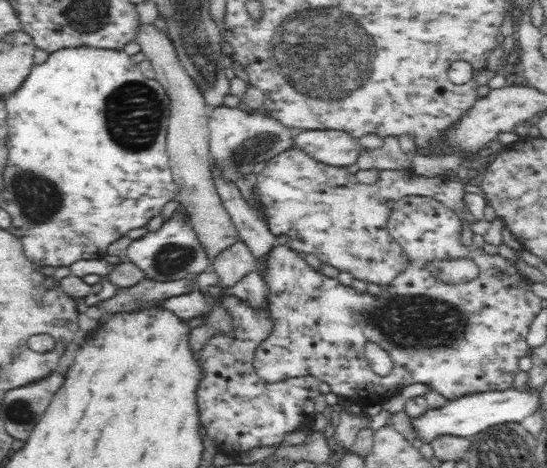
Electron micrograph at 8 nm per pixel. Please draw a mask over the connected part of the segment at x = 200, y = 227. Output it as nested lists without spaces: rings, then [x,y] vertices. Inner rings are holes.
[[[141,25],[137,29],[135,41],[140,51],[148,59],[155,70],[155,80],[158,80],[170,102],[166,148],[173,179],[178,185],[177,200],[184,211],[190,216],[192,227],[209,261],[213,261],[223,251],[230,249],[235,242],[241,241],[237,228],[234,226],[224,203],[216,190],[212,178],[212,157],[209,148],[209,106],[203,98],[195,80],[187,74],[178,58],[175,46],[155,25]]]

